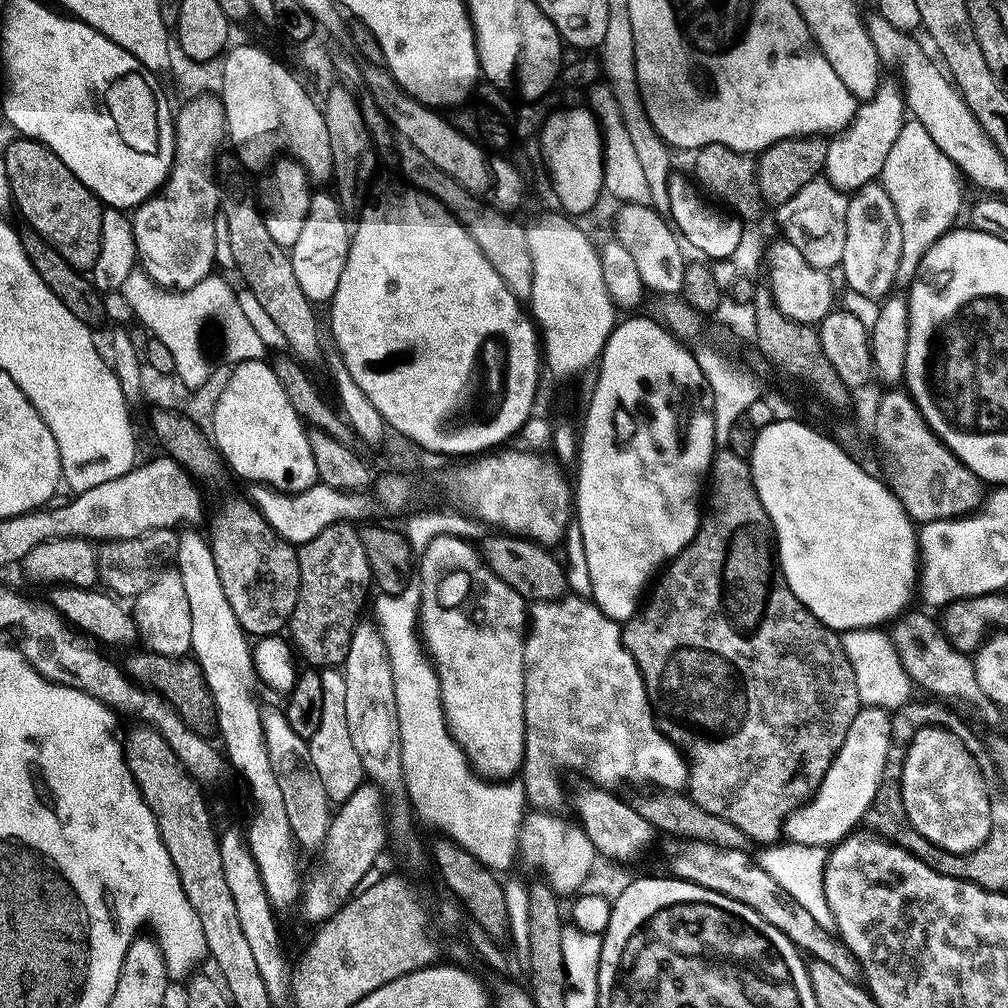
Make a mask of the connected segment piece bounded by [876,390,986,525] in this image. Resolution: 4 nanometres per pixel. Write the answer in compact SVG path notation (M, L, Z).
M888 390L876 408L876 436L884 447L884 456L888 459L887 483L892 493L900 500L904 512L917 525L938 522L939 520L959 520L961 516L970 516L979 509L986 499L986 485L950 449L930 430L922 410L913 402L907 390Z

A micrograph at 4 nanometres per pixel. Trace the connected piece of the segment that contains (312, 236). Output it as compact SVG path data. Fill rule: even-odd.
M322 190L313 195L305 229L302 230L301 237L290 252L298 284L314 306L327 305L336 296L349 258L352 237L351 225L348 226L339 202L332 195L324 192L327 191Z

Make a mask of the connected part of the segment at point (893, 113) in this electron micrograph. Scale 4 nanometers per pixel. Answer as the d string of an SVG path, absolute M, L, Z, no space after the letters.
M881 83L880 89L870 101L861 103L856 110L854 122L827 145L826 166L823 175L845 194L855 194L867 184L877 183L886 166L886 158L898 141L906 123L906 97L901 85Z

